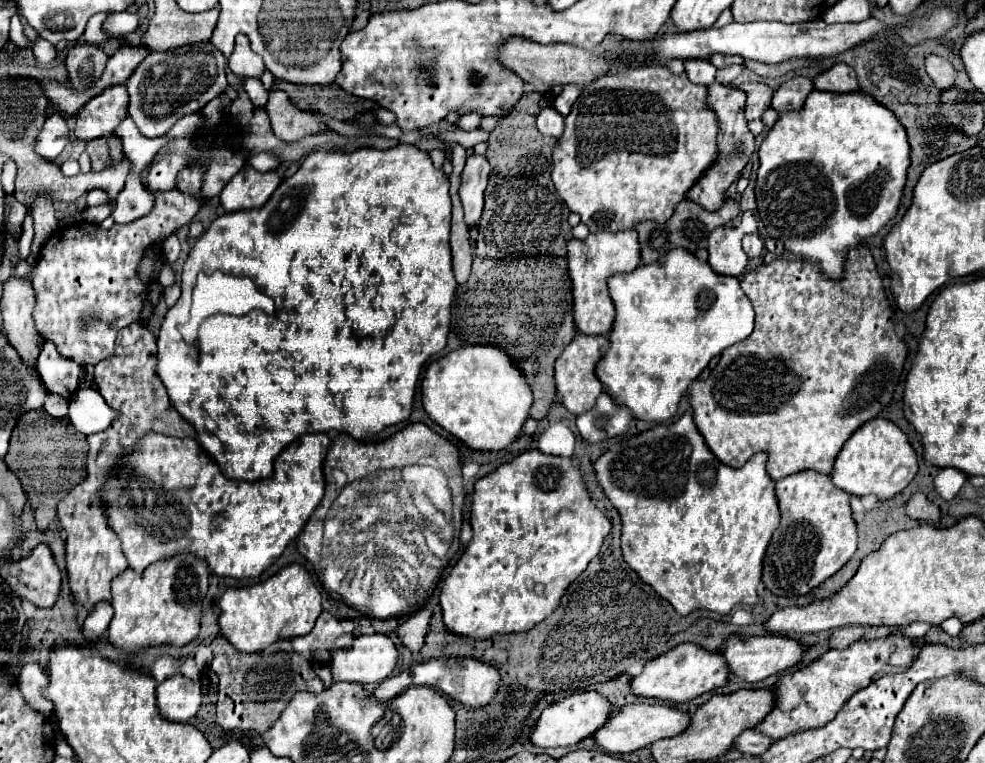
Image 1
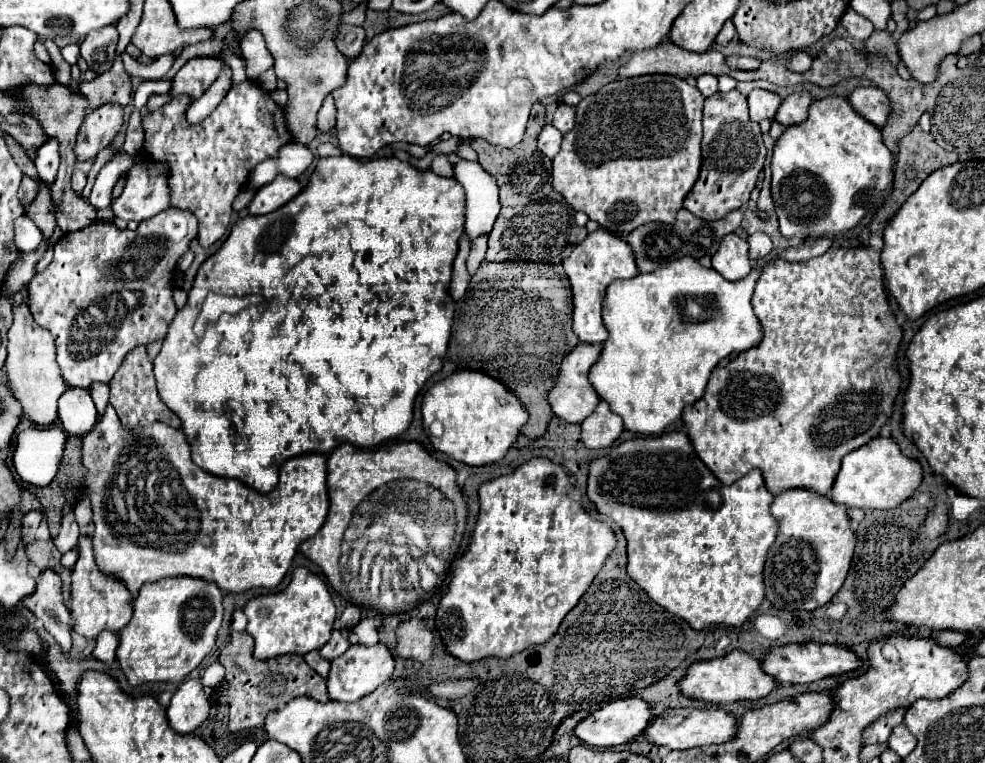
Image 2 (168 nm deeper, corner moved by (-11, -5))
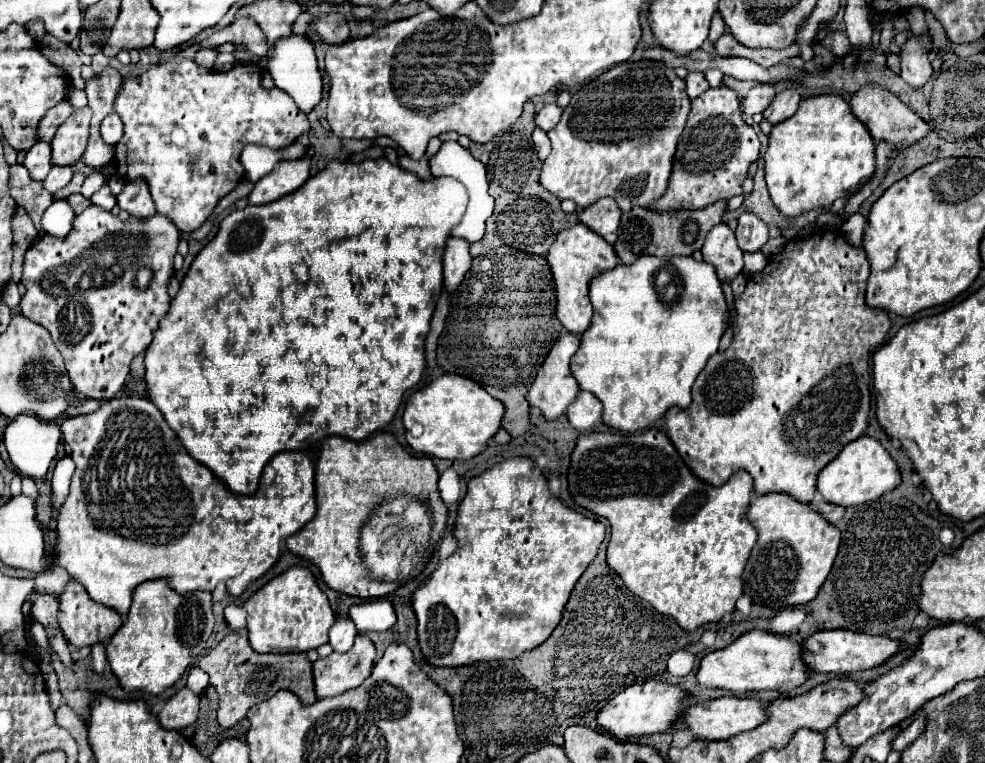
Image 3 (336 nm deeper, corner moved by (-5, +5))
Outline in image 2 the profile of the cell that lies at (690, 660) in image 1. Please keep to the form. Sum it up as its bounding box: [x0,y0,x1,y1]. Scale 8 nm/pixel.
[678,650,774,704]

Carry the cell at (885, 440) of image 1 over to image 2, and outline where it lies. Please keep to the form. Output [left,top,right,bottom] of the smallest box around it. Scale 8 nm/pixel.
[830,436,922,508]

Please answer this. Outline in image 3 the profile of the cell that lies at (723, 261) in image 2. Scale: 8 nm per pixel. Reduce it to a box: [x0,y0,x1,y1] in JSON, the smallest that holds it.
[702,224,744,282]

